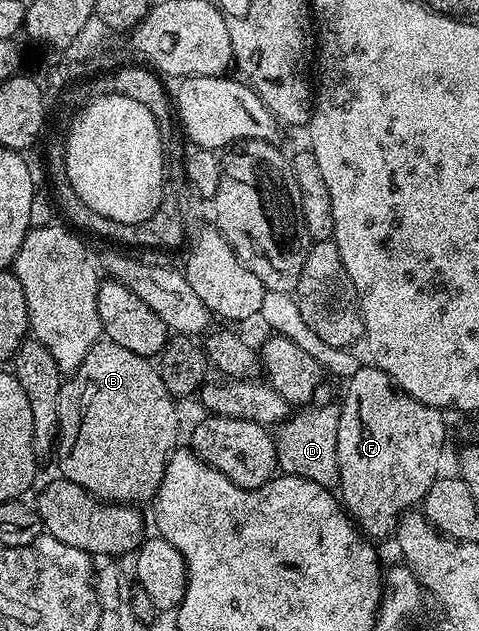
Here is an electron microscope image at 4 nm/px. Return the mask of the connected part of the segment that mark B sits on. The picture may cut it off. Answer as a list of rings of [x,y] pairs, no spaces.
[[[106,338],[100,339],[98,344],[91,347],[81,372],[82,375],[87,375],[87,385],[83,388],[79,433],[63,464],[66,478],[108,501],[127,502],[132,499],[130,496],[154,497],[165,472],[167,457],[176,447],[175,439],[179,436],[176,397],[169,394],[158,367],[148,357],[133,354],[133,350],[125,350],[125,346],[117,346]]]

